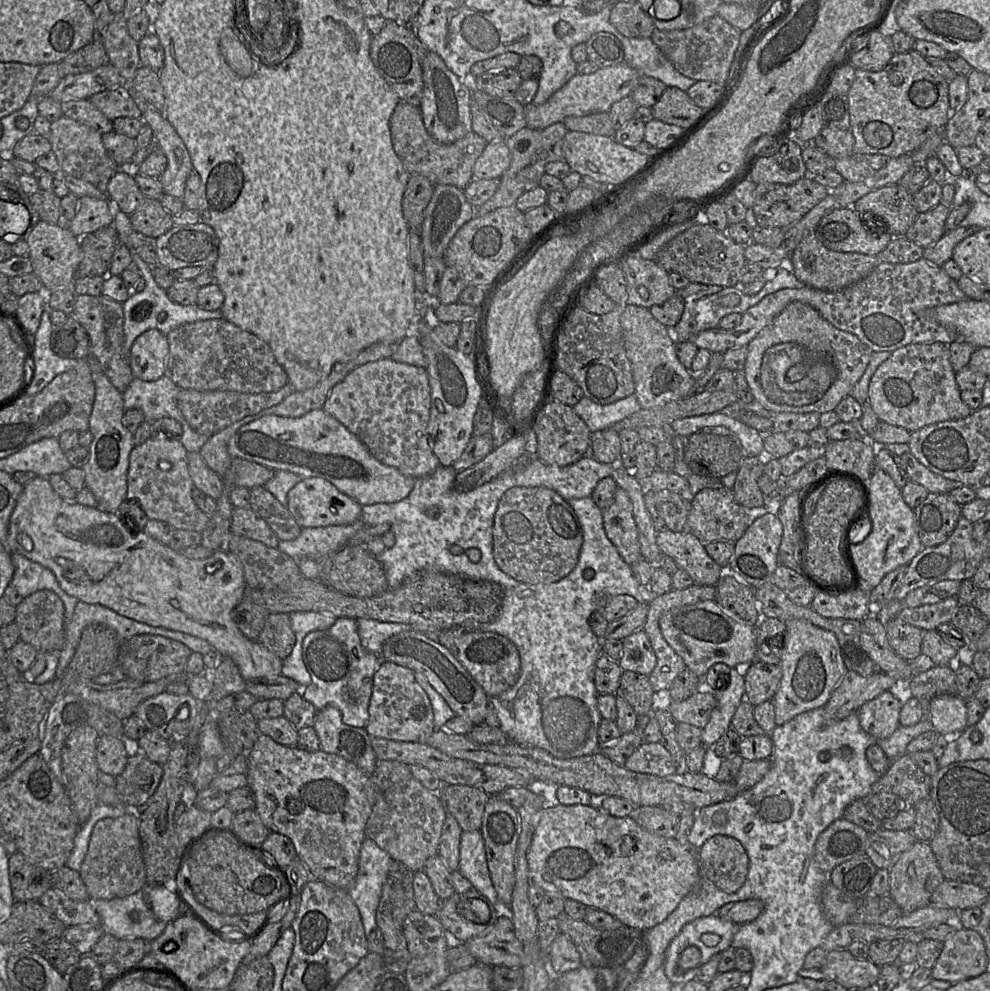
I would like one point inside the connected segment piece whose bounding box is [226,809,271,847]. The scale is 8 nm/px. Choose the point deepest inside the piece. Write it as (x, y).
(247, 826)

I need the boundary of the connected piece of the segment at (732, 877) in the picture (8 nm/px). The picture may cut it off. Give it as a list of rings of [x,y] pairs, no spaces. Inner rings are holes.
[[[715,835],[697,850],[700,874],[710,879],[721,891],[732,894],[739,890],[746,881],[749,858],[742,844],[733,837]]]

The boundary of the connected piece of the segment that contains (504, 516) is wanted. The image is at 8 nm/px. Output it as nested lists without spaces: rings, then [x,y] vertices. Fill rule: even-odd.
[[[513,487],[501,497],[494,517],[493,555],[499,568],[517,581],[549,584],[566,577],[577,565],[583,530],[572,506],[556,491],[546,487]]]

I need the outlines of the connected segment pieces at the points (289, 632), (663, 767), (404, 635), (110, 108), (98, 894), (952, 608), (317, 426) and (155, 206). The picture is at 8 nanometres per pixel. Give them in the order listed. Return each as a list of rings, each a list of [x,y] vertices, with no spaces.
[[[270,613],[257,641],[282,661],[286,659],[292,652],[296,641],[289,614]]]
[[[643,742],[623,765],[633,772],[651,774],[659,777],[678,772],[676,762],[669,751],[660,743]]]
[[[415,630],[397,633],[383,643],[380,658],[382,661],[393,662],[422,673],[456,716],[470,721],[474,726],[484,723],[490,698],[466,668],[435,639],[435,636]]]
[[[123,84],[94,94],[89,100],[111,121],[119,117],[141,119],[141,110]]]
[[[130,811],[118,818],[104,818],[94,825],[88,850],[79,870],[90,898],[113,899],[131,895],[146,883],[146,869],[138,830],[138,815]]]
[[[954,596],[934,604],[925,604],[914,608],[903,607],[897,617],[922,630],[936,630],[939,625],[951,622],[959,605]]]
[[[322,408],[295,418],[264,416],[237,430],[227,447],[232,458],[253,461],[273,470],[290,471],[303,478],[324,478],[361,506],[398,502],[410,494],[416,481],[379,462],[354,434]]]
[[[145,198],[129,216],[135,231],[154,239],[174,227],[173,216],[154,198]]]

